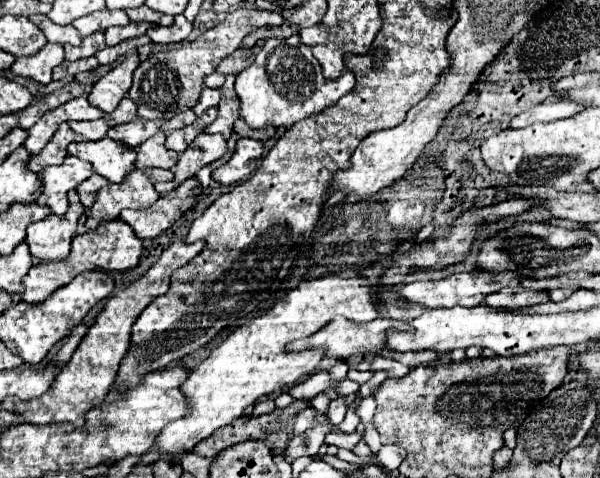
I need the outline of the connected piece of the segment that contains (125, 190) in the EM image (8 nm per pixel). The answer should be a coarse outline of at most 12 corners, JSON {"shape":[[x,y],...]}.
{"shape":[[134,169],[120,185],[106,185],[86,219],[88,229],[144,209],[160,199],[154,183],[166,169]]}

